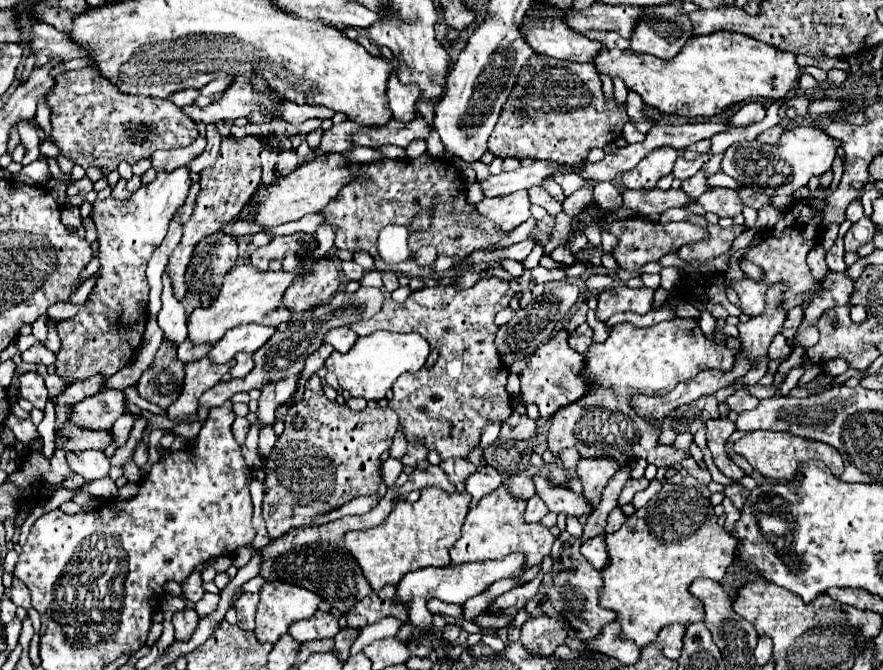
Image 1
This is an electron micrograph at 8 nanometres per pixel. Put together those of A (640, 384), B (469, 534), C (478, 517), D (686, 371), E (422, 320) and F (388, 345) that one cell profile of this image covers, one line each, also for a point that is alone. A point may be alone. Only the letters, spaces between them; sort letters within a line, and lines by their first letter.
A D
B C
E
F

